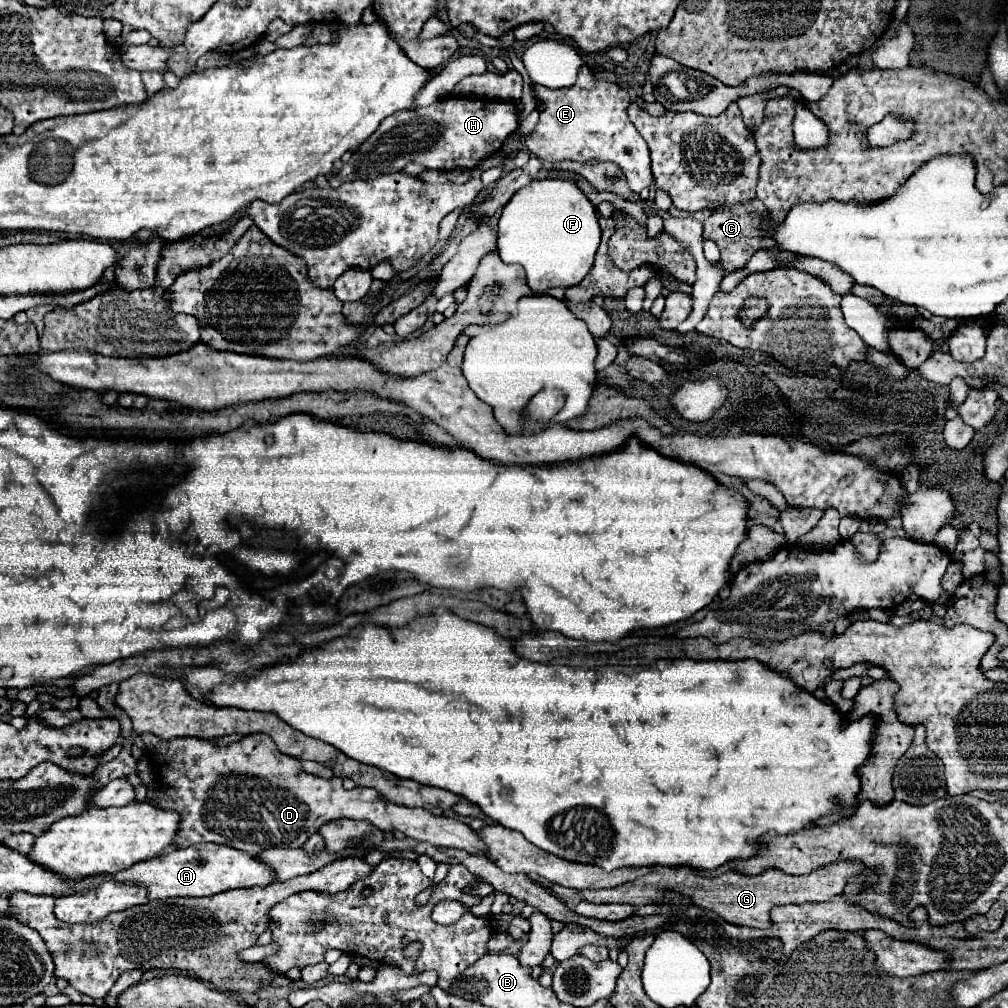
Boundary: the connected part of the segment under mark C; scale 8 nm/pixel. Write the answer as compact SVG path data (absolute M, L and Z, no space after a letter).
M753 199L753 201L747 201L747 205L717 205L715 213L703 222L703 238L712 240L721 250L721 263L725 275L729 271L745 267L755 251L771 249L775 245L771 237L761 235L763 231L757 229L757 221L759 221L757 217L761 219L761 217L769 217L769 215L767 215L765 205L759 199Z

